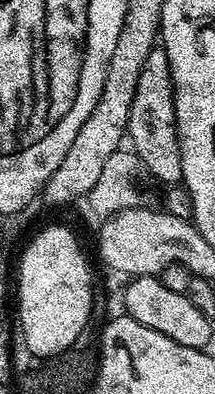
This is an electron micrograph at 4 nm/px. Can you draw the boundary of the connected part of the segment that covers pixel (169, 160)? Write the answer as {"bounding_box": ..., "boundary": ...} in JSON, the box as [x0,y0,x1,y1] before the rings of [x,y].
{"bounding_box":[126,48,182,182],"boundary":[[[161,48],[152,49],[145,57],[144,66],[136,81],[135,96],[128,112],[126,134],[133,151],[147,165],[147,175],[158,182],[182,182],[182,145],[176,128],[174,81],[168,56]]]}

